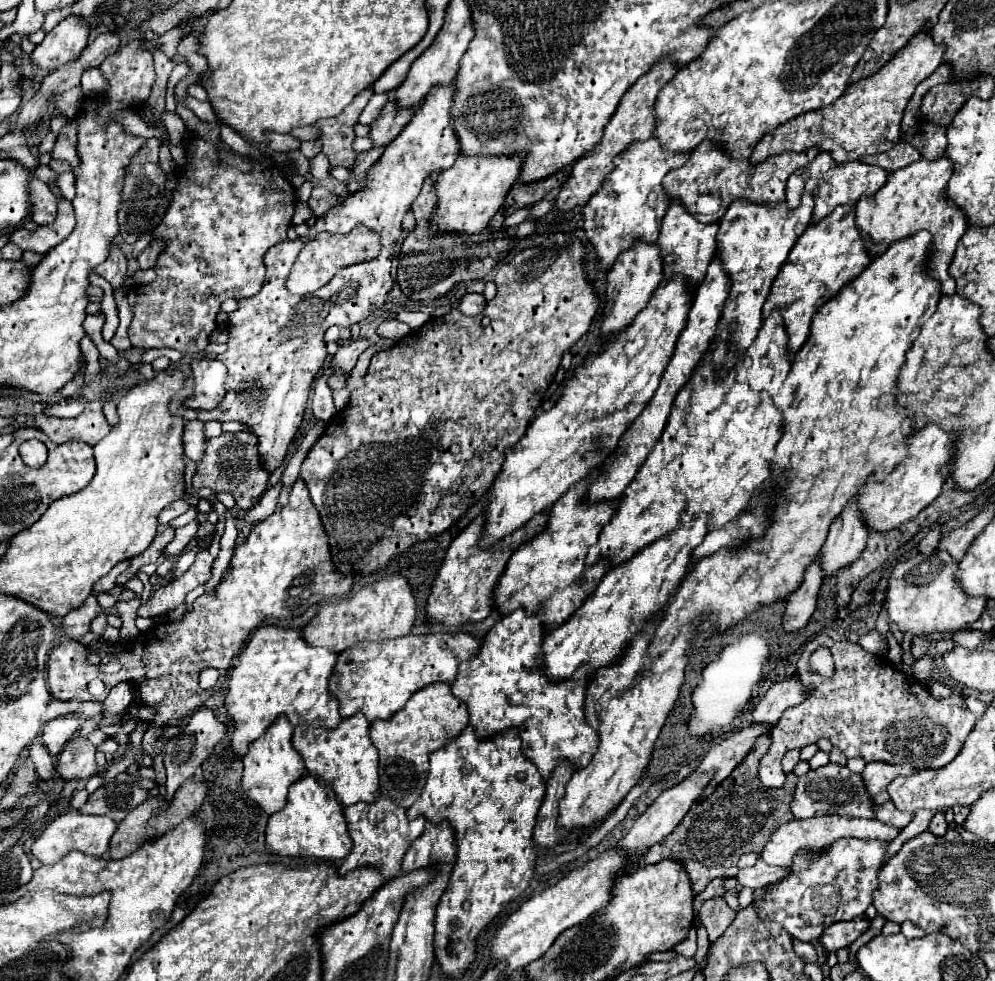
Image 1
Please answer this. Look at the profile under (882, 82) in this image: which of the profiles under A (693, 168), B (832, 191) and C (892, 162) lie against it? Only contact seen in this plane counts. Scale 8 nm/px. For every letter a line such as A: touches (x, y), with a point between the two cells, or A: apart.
A: touches (781, 154)
B: touches (835, 161)
C: touches (880, 152)

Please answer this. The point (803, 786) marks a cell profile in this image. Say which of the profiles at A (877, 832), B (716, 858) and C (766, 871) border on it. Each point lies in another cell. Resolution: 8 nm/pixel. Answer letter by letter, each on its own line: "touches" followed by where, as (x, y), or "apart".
A: touches (835, 814)
B: touches (792, 799)
C: apart

